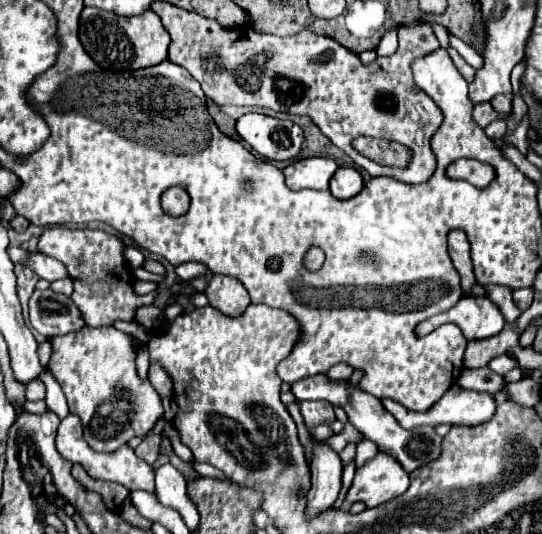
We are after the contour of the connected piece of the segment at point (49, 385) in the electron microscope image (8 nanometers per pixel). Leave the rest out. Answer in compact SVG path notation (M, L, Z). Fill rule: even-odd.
M44 369L44 373L40 375L40 379L44 381L44 385L46 385L46 389L48 389L48 393L46 393L46 405L48 405L48 409L50 409L52 413L56 413L60 419L68 417L68 415L70 415L68 403L66 403L64 395L62 395L60 385L56 383L56 379L50 375L48 369Z

